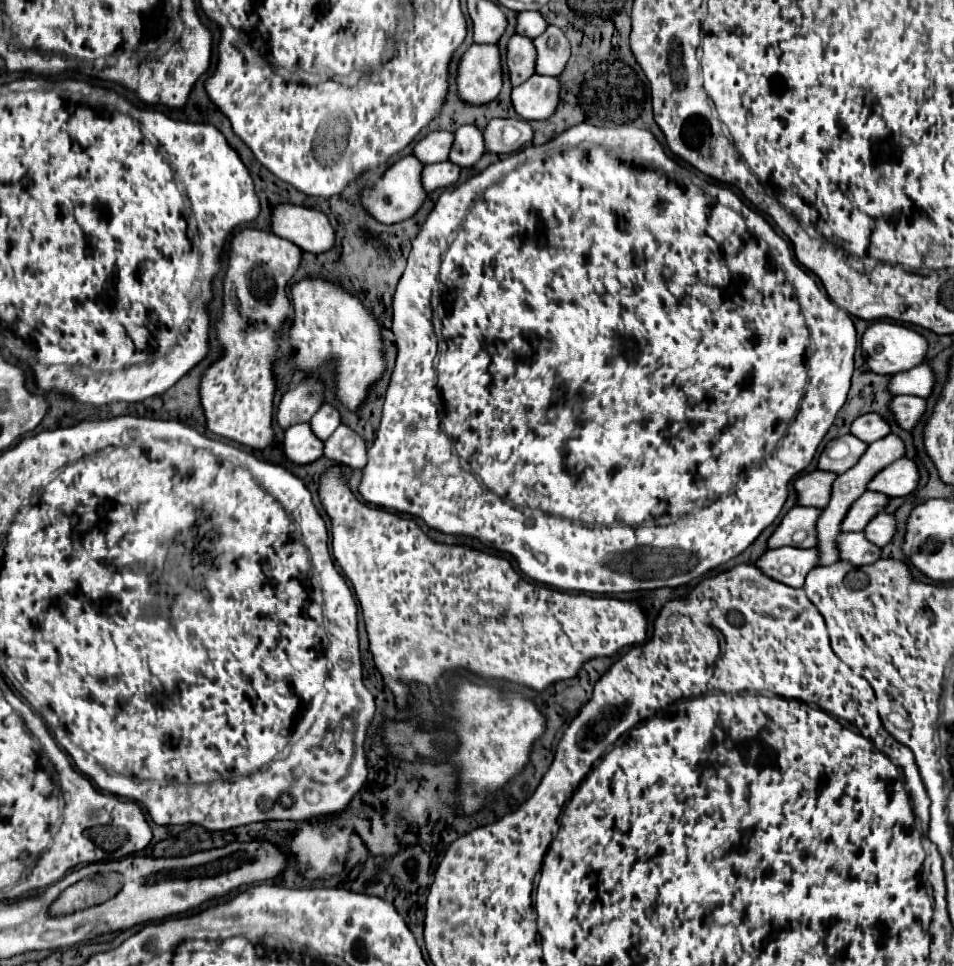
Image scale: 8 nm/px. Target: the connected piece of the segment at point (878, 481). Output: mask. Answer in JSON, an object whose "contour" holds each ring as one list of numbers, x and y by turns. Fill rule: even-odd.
{"contour":[[903,457,887,465,887,469,879,471,879,475,875,475,871,483,867,483,867,489,889,497,905,497,917,487,917,481,919,481,919,473,915,463]]}

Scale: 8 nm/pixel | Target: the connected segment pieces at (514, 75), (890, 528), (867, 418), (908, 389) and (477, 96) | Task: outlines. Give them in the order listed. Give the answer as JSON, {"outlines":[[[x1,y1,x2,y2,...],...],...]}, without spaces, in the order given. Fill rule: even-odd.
{"outlines":[[[513,35,507,43,507,69,511,85,519,85,535,73,535,47,533,41]],[[879,513,875,515,875,519,871,519,871,523,867,523,863,533,877,547,885,547,895,533,895,517,887,513]],[[867,413,867,415,861,415,857,417,853,423,851,423,851,433,865,441,865,443,873,443,877,439,881,439,883,435,889,435,891,433,891,427,887,421,883,421,881,415,877,413]],[[921,363,919,367,899,371,889,379,891,395,915,395,927,397,933,389,933,371,929,365]],[[471,45,457,65,457,95,467,105,485,105,501,91,497,45]]]}

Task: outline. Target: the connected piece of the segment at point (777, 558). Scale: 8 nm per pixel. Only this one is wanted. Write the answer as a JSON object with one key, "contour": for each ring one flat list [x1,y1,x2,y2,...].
{"contour":[[779,547,767,549,757,561,757,569,767,577,785,583,789,587,803,587,805,575,817,567,817,549,799,549,799,547]]}

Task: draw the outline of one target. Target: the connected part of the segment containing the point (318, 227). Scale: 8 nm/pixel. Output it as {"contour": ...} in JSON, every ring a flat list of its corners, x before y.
{"contour":[[291,203,273,207,271,231,309,253,329,251,335,241,329,219,321,211]]}

